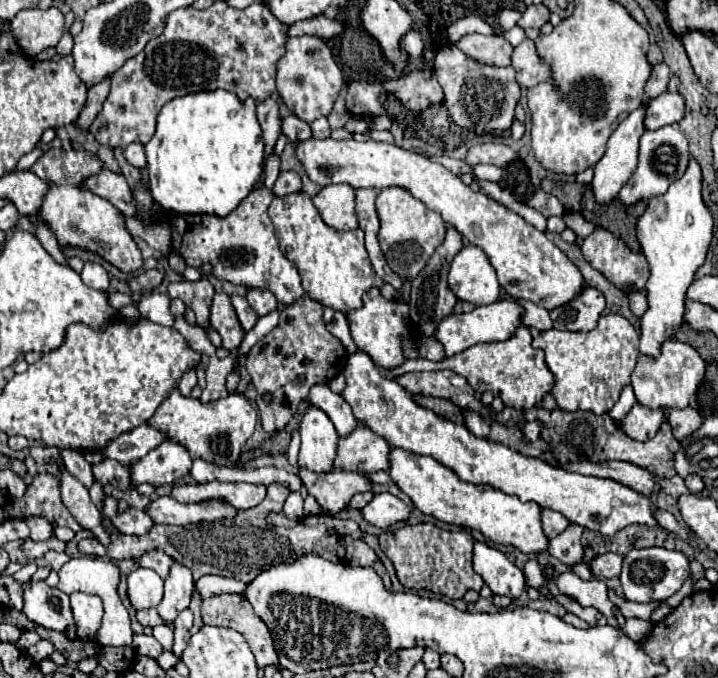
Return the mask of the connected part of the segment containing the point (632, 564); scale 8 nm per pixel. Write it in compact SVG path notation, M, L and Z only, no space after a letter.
M634 548L624 556L620 582L626 600L630 602L652 602L652 600L668 600L684 580L690 576L690 560L682 552L666 550L666 548Z

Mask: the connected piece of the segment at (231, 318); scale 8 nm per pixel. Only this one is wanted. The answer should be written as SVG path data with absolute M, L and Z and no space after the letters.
M224 292L214 296L212 310L210 310L210 324L222 336L222 344L228 350L238 348L246 334L242 332L242 326L238 324L238 316L230 304L230 298Z

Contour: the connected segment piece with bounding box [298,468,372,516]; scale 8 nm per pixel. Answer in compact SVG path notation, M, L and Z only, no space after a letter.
M300 468L298 472L302 484L306 486L308 494L316 498L324 514L338 514L342 508L348 506L348 500L358 494L370 490L370 482L364 478L364 474L358 472L312 472L308 468Z

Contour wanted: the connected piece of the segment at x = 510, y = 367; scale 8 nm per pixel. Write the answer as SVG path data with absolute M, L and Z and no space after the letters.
M520 326L512 338L504 340L504 342L492 342L492 344L474 344L468 350L446 358L444 362L432 364L424 358L420 360L408 360L398 368L386 370L390 376L400 376L412 370L432 370L432 368L448 368L460 376L464 376L470 386L474 388L474 392L482 394L486 390L490 390L494 396L500 396L504 400L506 406L512 408L534 408L540 404L542 396L546 392L550 392L552 384L554 384L554 376L548 370L546 362L544 362L544 352L532 348L532 336L530 330L526 326Z

